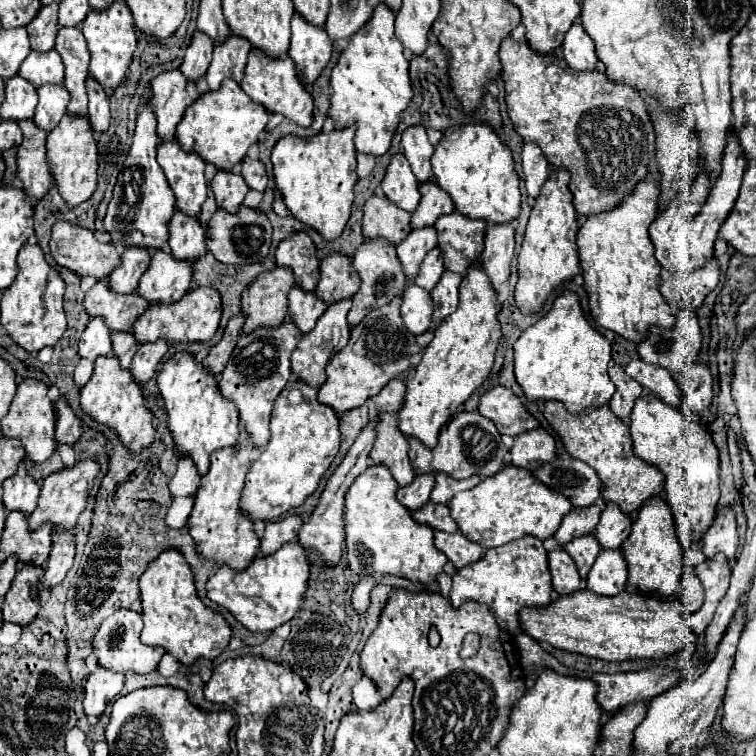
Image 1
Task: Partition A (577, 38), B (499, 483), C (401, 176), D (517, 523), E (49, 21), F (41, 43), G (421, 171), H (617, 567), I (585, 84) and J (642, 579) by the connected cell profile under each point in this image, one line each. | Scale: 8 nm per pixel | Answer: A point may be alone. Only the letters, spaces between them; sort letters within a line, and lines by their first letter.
A
B D
C
E F
G
H
I
J

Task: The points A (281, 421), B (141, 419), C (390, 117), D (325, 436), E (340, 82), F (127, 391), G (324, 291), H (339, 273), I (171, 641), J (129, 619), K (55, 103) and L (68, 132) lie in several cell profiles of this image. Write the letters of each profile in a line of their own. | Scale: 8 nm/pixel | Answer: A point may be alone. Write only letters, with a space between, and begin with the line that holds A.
A D
B F
C E
G H
I
J
K
L

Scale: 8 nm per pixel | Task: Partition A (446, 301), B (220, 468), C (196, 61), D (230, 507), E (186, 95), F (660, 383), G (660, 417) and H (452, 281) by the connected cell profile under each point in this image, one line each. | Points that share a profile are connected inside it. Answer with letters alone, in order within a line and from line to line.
A H
B D
C
E
F
G

